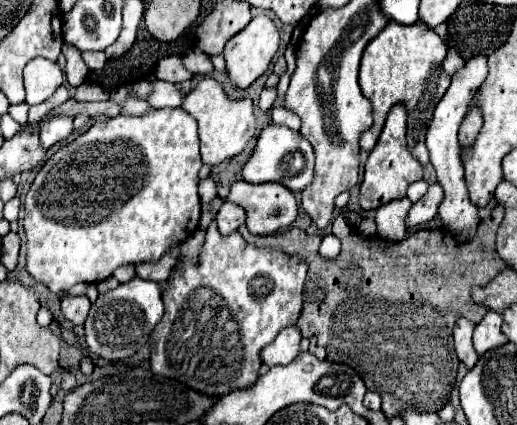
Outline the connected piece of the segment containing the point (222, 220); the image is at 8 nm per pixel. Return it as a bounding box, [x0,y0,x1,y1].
[218,202,246,236]

